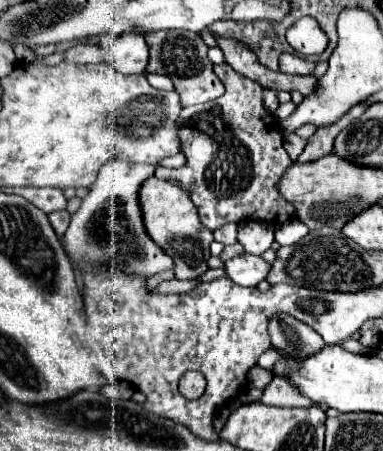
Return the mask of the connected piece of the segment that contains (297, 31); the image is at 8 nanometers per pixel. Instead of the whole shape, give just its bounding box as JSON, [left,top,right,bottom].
[287,17,325,53]

